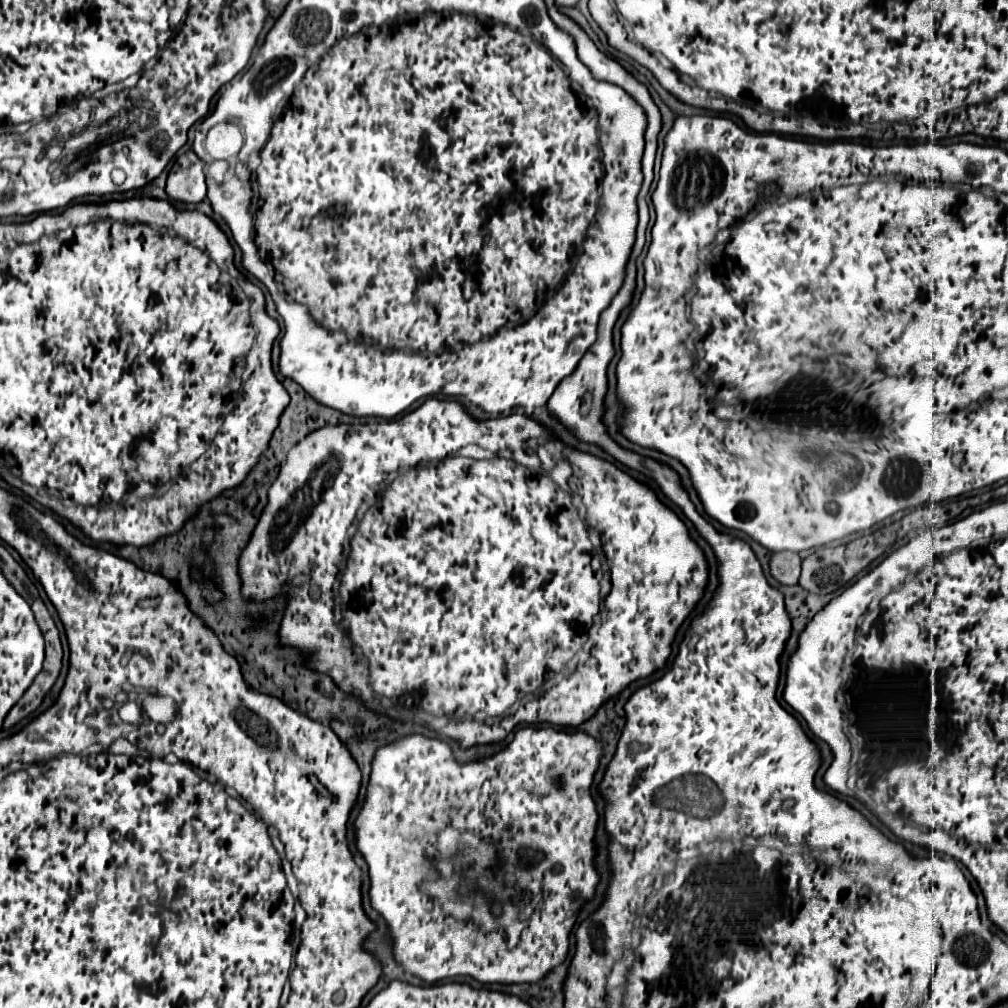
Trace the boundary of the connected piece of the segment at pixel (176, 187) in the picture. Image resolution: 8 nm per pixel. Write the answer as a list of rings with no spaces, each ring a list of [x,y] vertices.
[[[184,152],[176,158],[170,174],[166,192],[174,200],[182,200],[188,204],[198,204],[206,198],[206,182],[204,182],[204,162],[192,152]]]

